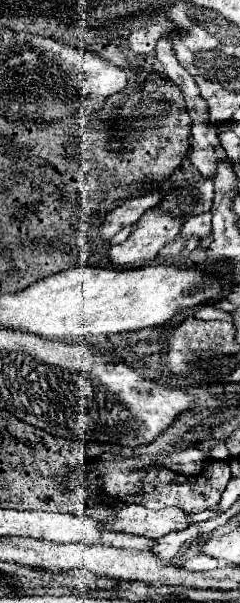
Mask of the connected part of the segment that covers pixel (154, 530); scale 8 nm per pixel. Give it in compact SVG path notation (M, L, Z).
M122 503L116 507L116 519L104 521L102 527L156 539L170 531L188 527L188 519L180 507L166 507L160 511L154 511L138 503Z

